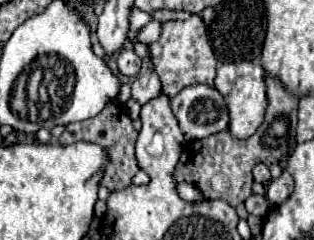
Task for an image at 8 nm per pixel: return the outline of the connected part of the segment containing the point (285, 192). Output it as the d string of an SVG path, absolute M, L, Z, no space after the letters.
M283 172L277 180L271 182L271 186L267 190L267 198L269 198L271 206L279 206L281 202L285 202L285 198L289 198L291 190L293 190L293 178L287 172Z

